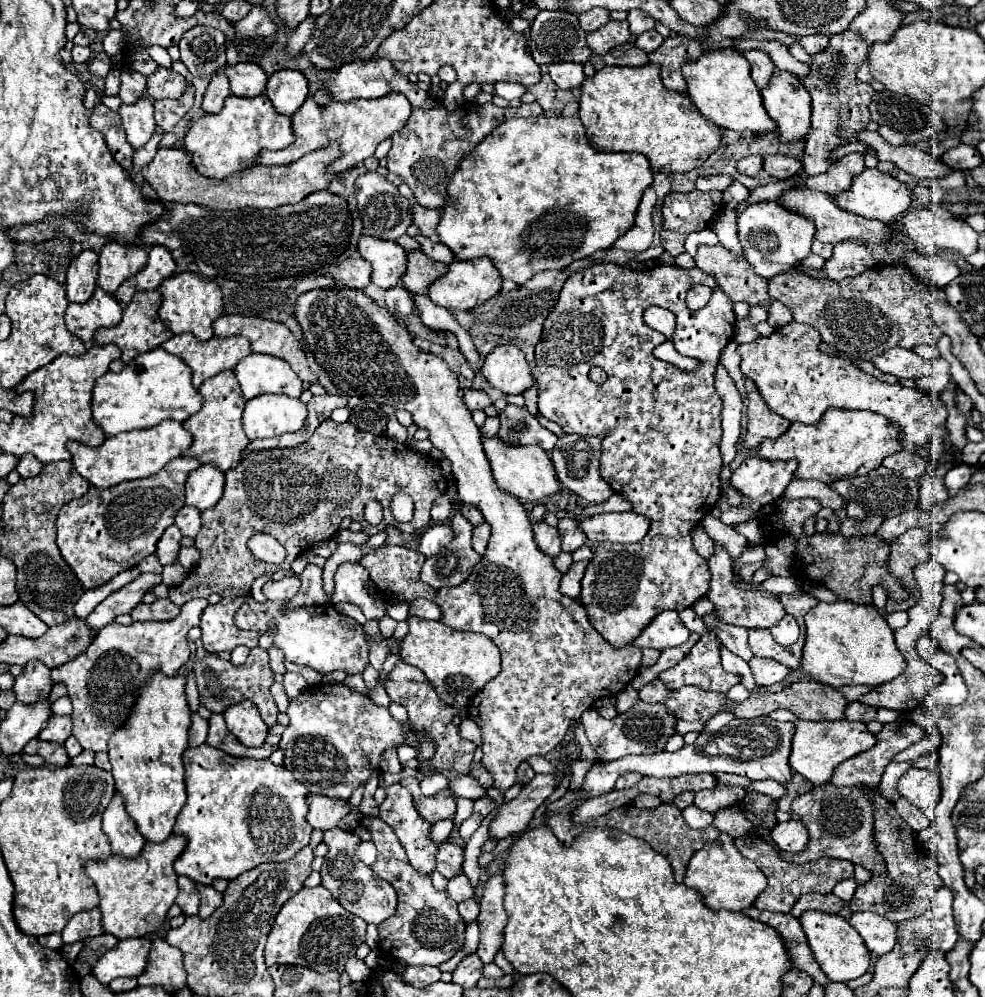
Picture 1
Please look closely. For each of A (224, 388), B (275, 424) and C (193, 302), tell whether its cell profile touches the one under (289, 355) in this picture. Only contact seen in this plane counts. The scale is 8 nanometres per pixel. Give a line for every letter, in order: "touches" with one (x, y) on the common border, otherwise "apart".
A: apart
B: apart
C: touches (214, 321)

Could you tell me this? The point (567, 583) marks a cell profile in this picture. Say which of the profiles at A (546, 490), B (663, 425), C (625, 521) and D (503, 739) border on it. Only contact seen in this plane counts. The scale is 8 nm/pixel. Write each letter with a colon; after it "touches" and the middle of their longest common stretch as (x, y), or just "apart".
A: apart
B: touches (580, 580)
C: apart
D: touches (562, 593)

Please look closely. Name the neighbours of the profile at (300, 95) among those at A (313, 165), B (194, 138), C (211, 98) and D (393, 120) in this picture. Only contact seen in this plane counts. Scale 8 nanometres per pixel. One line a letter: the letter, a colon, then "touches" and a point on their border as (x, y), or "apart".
A: apart
B: touches (274, 106)
C: apart
D: touches (300, 107)

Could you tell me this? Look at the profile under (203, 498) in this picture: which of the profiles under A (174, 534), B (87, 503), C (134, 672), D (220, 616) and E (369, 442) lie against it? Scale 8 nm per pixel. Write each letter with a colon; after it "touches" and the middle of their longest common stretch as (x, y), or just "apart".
A: apart
B: touches (186, 481)
C: apart
D: apart
E: touches (221, 494)

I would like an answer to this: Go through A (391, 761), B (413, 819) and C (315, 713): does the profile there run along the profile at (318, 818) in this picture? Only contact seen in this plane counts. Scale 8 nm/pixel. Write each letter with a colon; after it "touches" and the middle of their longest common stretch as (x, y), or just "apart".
A: apart
B: apart
C: touches (329, 796)

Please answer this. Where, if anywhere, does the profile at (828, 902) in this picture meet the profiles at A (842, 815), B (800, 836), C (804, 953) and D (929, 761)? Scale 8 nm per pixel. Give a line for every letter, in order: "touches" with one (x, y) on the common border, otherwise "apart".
A: apart
B: apart
C: touches (794, 916)
D: apart

